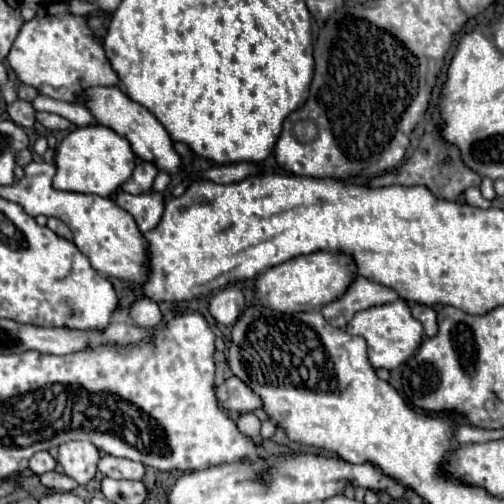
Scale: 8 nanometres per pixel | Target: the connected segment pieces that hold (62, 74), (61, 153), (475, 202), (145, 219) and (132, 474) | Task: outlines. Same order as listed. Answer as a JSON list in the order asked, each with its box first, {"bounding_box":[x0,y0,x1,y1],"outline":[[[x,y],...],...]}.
[{"bounding_box":[5,2,119,104],"outline":[[[65,2],[47,4],[47,14],[39,14],[33,20],[25,22],[5,62],[23,84],[33,86],[39,94],[65,102],[83,104],[83,98],[79,94],[85,88],[95,84],[115,86],[119,82],[119,76],[111,68],[111,62],[107,60],[99,40],[85,26],[83,18],[71,16],[67,12]]]},{"bounding_box":[53,124,135,196],"outline":[[[95,124],[77,128],[61,140],[55,156],[55,166],[57,176],[53,178],[53,186],[57,190],[109,196],[119,190],[119,186],[129,178],[129,174],[133,174],[135,154],[125,138],[121,138],[107,126]]]},{"bounding_box":[465,188,491,208],"outline":[[[469,188],[469,190],[465,190],[465,200],[467,200],[471,206],[477,206],[477,208],[489,208],[489,206],[491,206],[491,202],[481,196],[479,188]]]},{"bounding_box":[115,192,163,232],"outline":[[[119,192],[115,196],[115,202],[135,218],[141,232],[155,228],[163,214],[163,196],[155,192],[147,192],[139,196]]]},{"bounding_box":[99,456,145,480],"outline":[[[103,456],[99,460],[99,472],[109,478],[127,478],[127,480],[143,480],[145,466],[141,462],[133,462],[117,456]]]}]

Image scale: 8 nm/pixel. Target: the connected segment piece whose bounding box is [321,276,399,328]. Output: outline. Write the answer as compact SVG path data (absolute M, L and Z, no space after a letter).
M357 276L353 278L351 286L347 288L347 292L325 304L321 308L321 314L325 316L325 320L331 324L331 326L337 326L337 328L345 328L347 322L359 312L359 310L365 310L369 306L377 306L377 304L387 304L387 302L395 302L399 298L397 292L377 284L377 282L371 282L363 276Z

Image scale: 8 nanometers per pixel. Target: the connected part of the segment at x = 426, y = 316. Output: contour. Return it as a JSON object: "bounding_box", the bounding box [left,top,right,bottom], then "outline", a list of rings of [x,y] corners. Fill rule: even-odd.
{"bounding_box":[411,304,437,336],"outline":[[[413,304],[411,308],[413,316],[423,324],[425,328],[425,336],[435,336],[437,334],[437,314],[431,306],[425,306],[425,304]]]}

